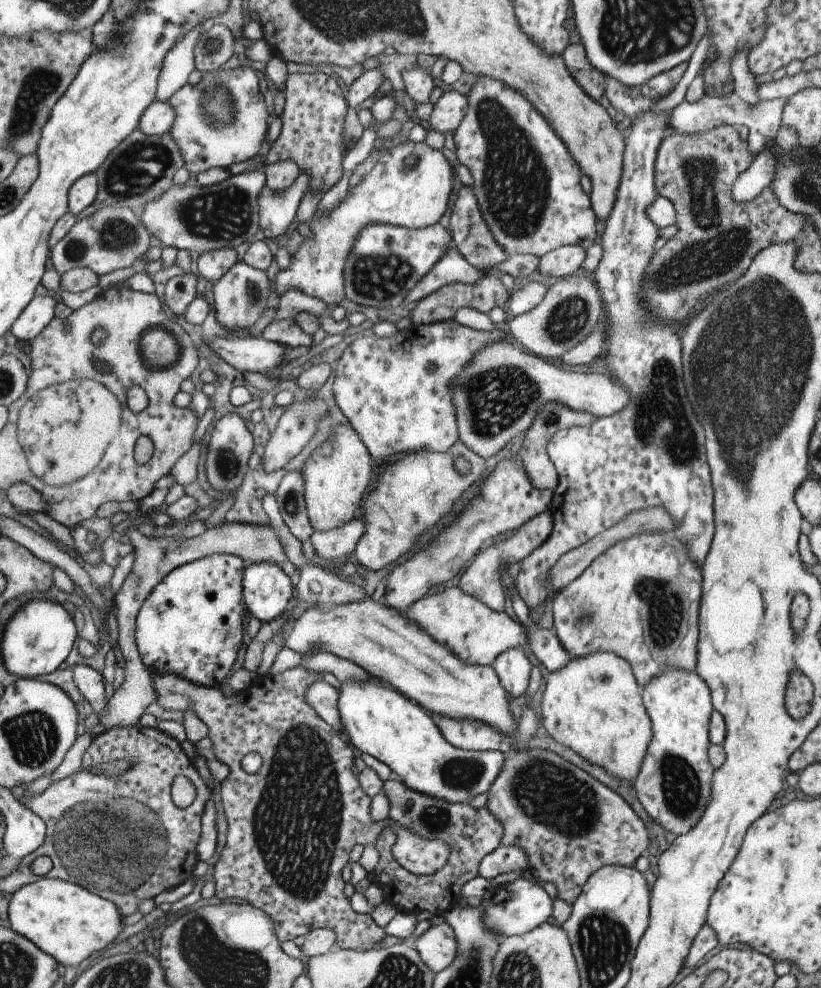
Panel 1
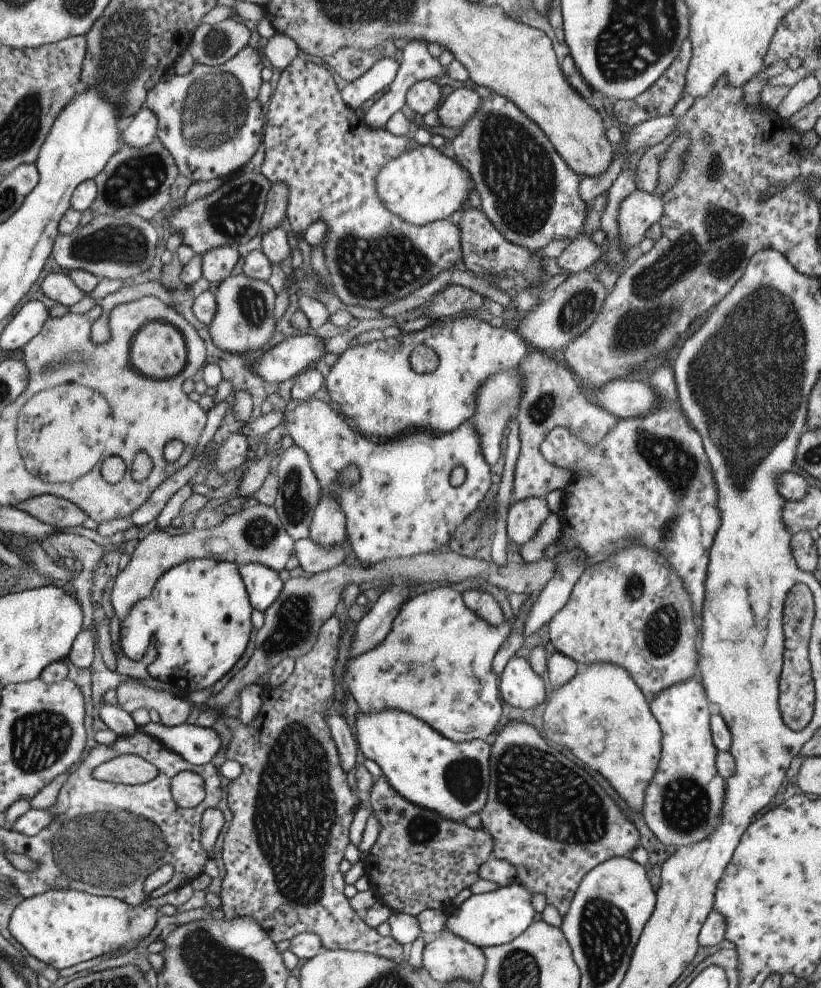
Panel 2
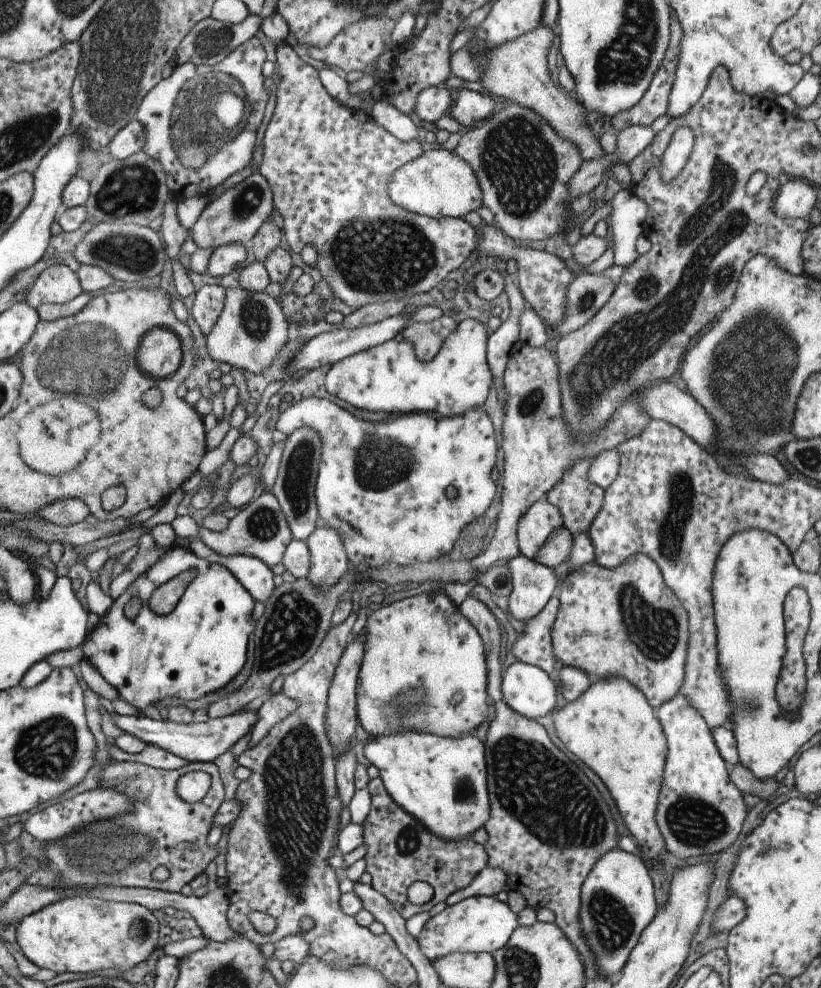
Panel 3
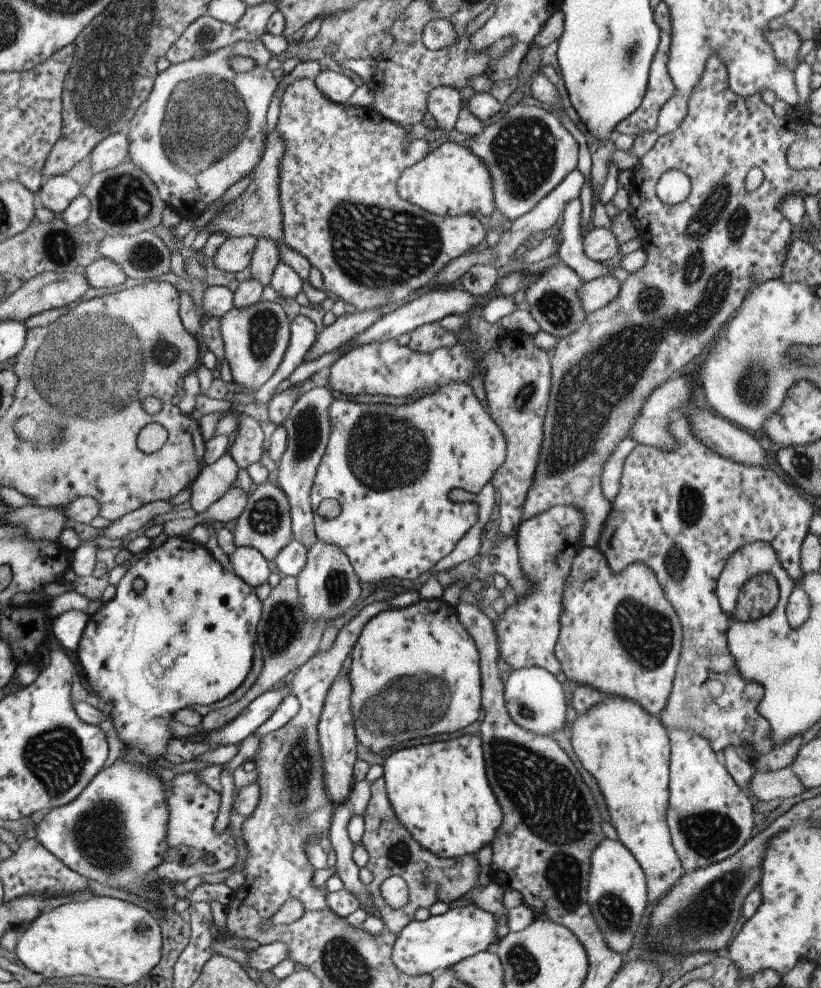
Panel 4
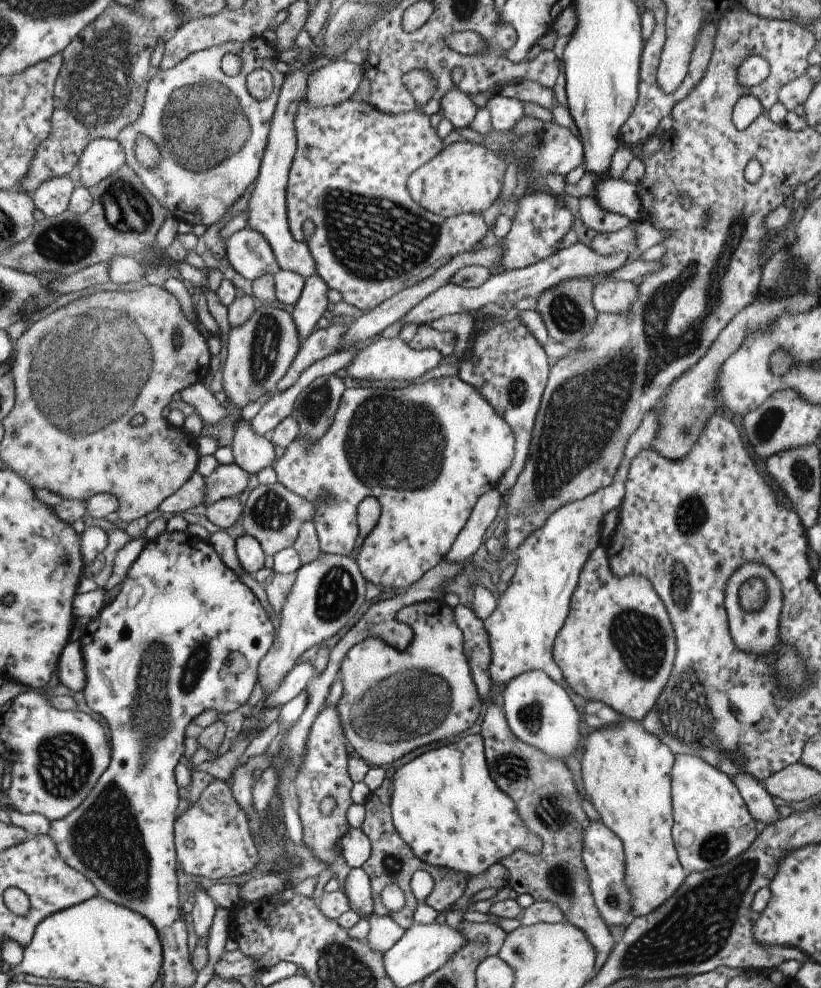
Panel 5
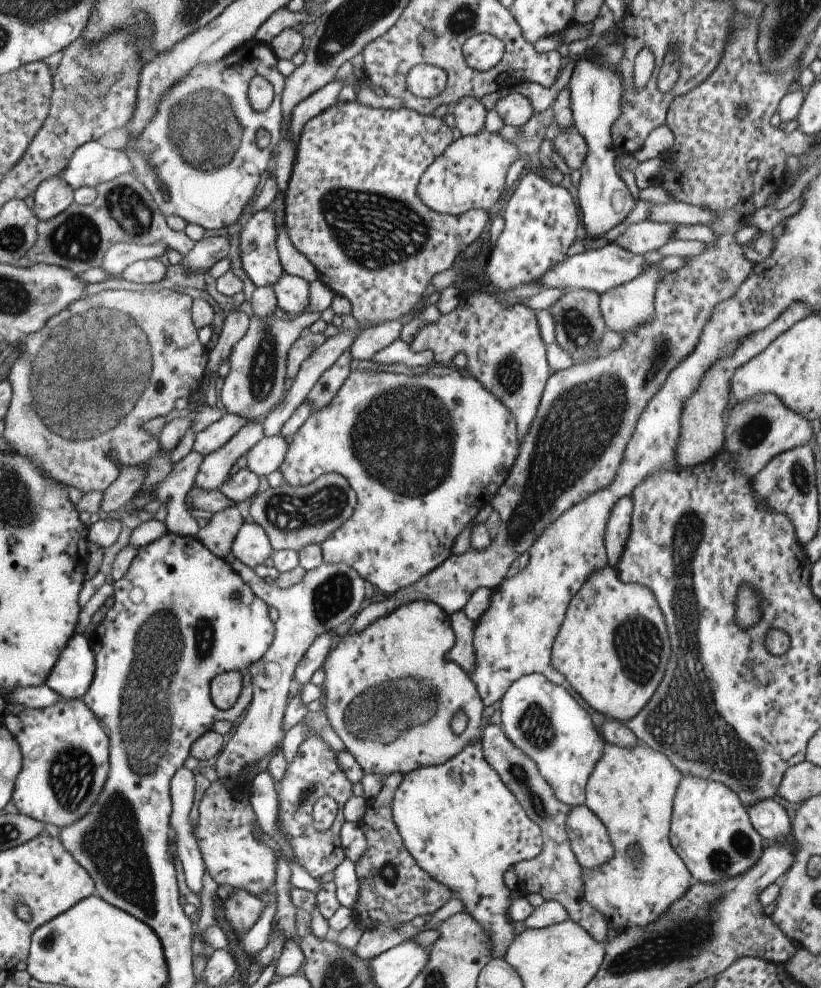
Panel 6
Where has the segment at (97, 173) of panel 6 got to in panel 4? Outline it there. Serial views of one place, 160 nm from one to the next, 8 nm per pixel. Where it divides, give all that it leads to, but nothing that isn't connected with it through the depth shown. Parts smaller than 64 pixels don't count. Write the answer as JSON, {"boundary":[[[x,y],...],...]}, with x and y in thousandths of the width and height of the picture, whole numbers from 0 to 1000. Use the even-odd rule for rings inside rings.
{"boundary":[[[140,135],[130,138],[108,156],[111,174],[119,175],[150,165],[155,162],[155,151],[153,136]]]}

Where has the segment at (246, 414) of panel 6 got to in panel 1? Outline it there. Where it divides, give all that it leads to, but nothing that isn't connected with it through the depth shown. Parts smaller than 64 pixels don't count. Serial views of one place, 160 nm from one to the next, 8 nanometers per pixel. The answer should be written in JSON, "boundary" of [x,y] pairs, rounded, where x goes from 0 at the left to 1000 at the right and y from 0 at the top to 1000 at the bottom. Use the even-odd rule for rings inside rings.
{"boundary":[[[296,264],[287,265],[267,280],[267,283],[261,285],[258,289],[258,306],[257,314],[261,318],[261,323],[268,331],[278,335],[298,334],[303,330],[308,330],[318,316],[323,314],[323,307],[329,304],[330,296],[328,295],[328,285],[323,280],[323,274],[306,271]]]}

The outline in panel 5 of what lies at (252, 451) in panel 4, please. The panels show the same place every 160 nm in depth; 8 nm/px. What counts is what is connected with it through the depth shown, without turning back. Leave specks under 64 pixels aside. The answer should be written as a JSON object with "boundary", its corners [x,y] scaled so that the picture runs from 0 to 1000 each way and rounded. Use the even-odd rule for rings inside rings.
{"boundary":[[[244,386],[219,397],[220,405],[231,409],[250,429],[261,429],[275,419],[257,396]],[[292,421],[285,426],[284,432],[281,452],[285,469],[291,471],[294,476],[303,480],[312,480],[312,478],[320,476],[323,473],[329,473],[333,464],[335,464],[334,449],[307,436],[303,428],[294,426]]]}

